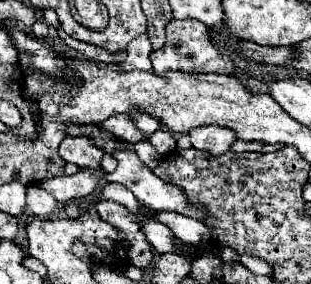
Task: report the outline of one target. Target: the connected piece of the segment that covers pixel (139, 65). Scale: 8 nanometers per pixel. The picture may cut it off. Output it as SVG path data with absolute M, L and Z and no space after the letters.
M141 35L127 45L127 59L117 65L121 71L131 71L131 69L149 71L151 69L149 53L151 53L151 43L147 41L147 35Z

